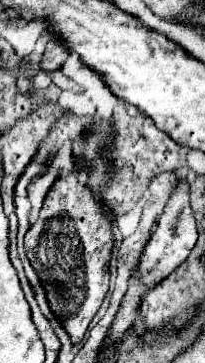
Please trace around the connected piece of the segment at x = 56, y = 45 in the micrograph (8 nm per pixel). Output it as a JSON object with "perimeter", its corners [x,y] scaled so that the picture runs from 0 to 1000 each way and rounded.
{"perimeter":[[[259,96],[259,107],[229,118],[229,135],[220,135],[220,146],[210,146],[200,190],[259,196],[259,190],[298,185],[327,157],[337,157],[337,135],[317,129],[317,118],[298,113],[288,96]]]}

